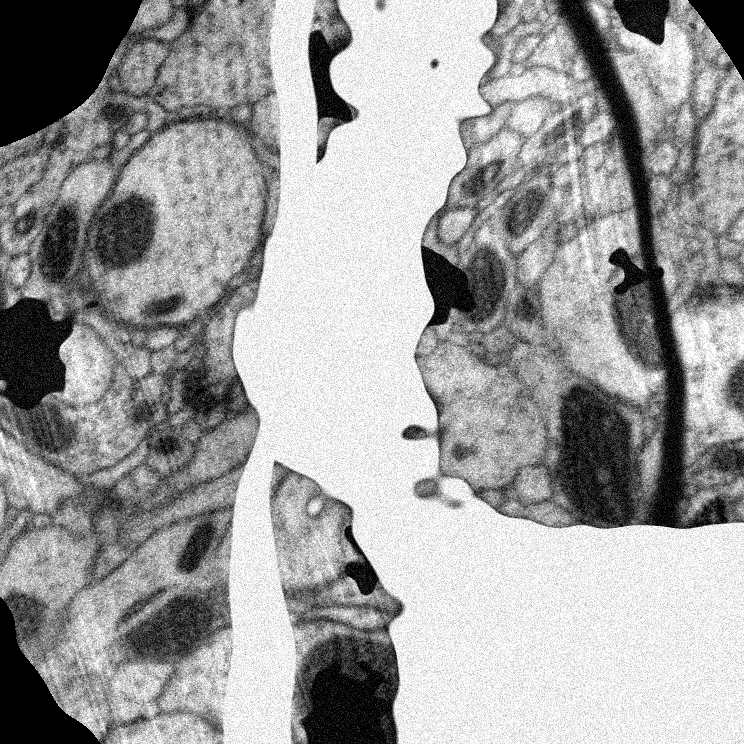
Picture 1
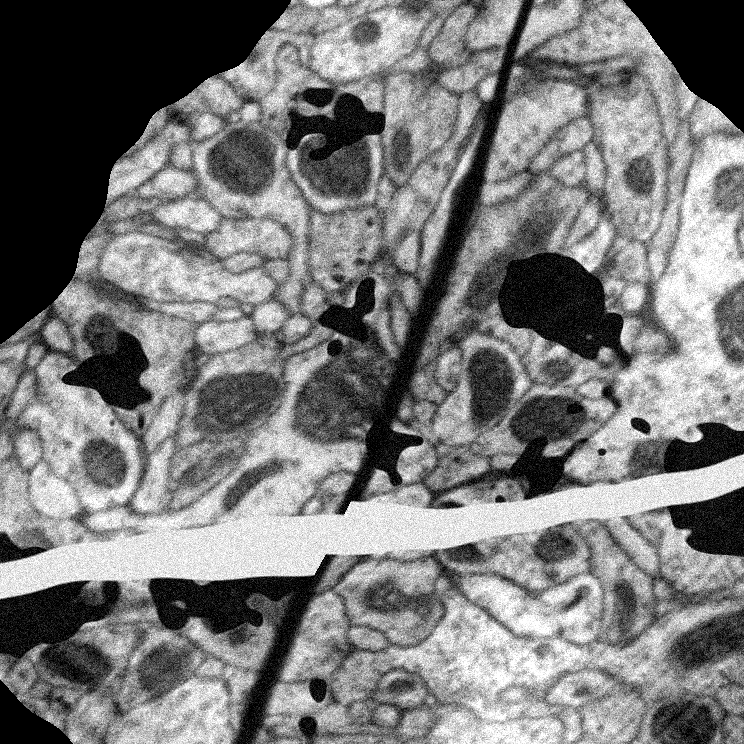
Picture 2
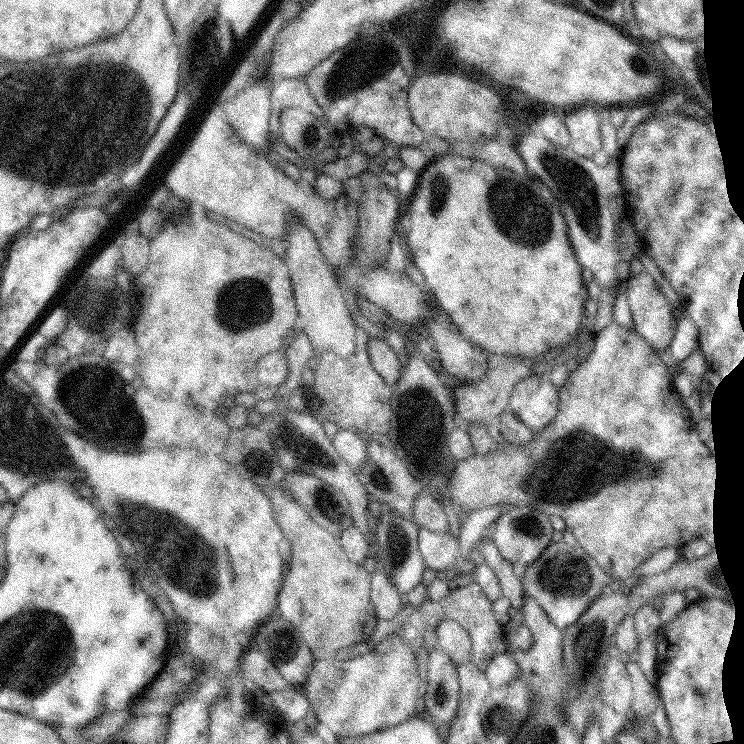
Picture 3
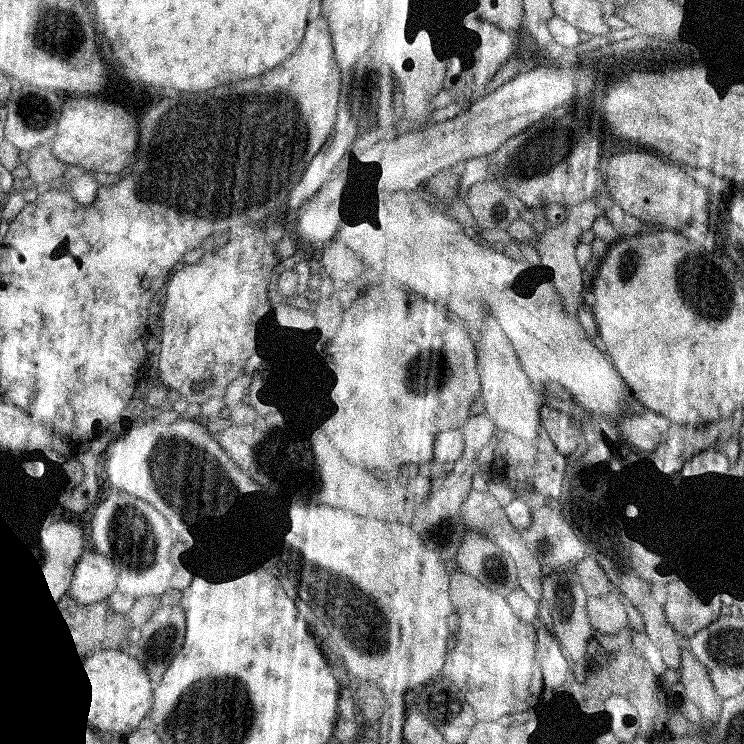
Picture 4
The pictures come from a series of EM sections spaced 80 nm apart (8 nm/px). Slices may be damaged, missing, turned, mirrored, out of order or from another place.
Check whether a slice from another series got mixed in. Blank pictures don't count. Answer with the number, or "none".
2

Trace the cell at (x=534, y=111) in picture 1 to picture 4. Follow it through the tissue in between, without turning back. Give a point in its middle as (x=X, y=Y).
(x=608, y=615)

